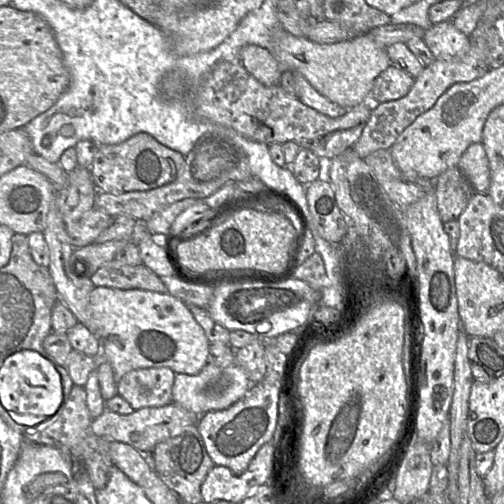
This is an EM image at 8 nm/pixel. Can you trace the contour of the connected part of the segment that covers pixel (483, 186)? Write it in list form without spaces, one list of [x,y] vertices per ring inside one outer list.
[[[482,143],[471,144],[456,166],[475,192],[486,194],[490,187],[490,166]]]

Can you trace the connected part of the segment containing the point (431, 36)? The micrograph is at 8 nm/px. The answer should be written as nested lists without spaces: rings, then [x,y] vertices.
[[[452,21],[434,24],[422,38],[435,59],[463,55],[470,47],[469,37],[460,32]]]

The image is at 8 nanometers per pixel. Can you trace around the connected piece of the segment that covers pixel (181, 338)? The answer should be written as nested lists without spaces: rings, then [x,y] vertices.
[[[105,286],[95,287],[89,295],[89,318],[95,322],[95,337],[101,346],[101,357],[103,357],[111,365],[114,373],[115,381],[118,383],[120,379],[128,372],[142,368],[158,368],[166,367],[175,373],[185,373],[195,375],[198,374],[208,363],[208,353],[210,342],[207,339],[202,327],[194,319],[189,307],[183,301],[173,297],[169,293],[158,293],[141,289],[117,289]]]

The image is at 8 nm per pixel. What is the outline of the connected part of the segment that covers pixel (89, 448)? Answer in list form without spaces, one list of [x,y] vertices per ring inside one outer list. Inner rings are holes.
[[[73,385],[67,400],[64,400],[57,413],[36,424],[35,427],[27,429],[23,432],[23,437],[30,442],[53,446],[73,455],[82,456],[93,486],[96,490],[100,490],[108,483],[110,469],[114,464],[109,452],[110,441],[94,434],[91,428],[92,421],[84,386]]]

